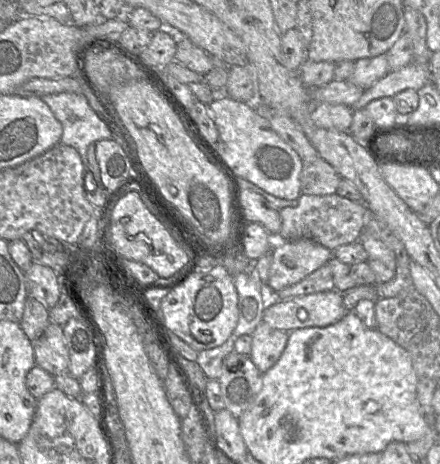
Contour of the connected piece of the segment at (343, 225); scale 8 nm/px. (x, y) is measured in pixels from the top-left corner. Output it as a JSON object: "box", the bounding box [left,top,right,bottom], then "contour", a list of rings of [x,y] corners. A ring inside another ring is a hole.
{"box":[275,193,373,251],"contour":[[[337,193],[328,195],[300,194],[296,207],[284,207],[279,210],[281,229],[275,240],[314,240],[334,251],[343,244],[359,240],[363,227],[373,216],[363,202],[355,202]]]}

